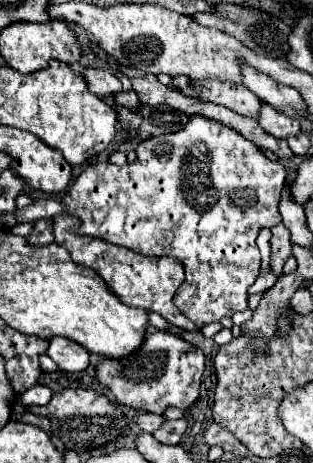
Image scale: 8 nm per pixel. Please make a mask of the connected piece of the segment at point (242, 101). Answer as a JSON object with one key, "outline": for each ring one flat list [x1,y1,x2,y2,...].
{"outline":[[174,77,172,87,178,89,184,95,198,97,202,101,210,101,216,105,224,105,240,115,258,117,260,111,260,99,248,91,244,85,230,85,230,83,220,83,218,79,202,79,202,81,192,81,188,77]]}

